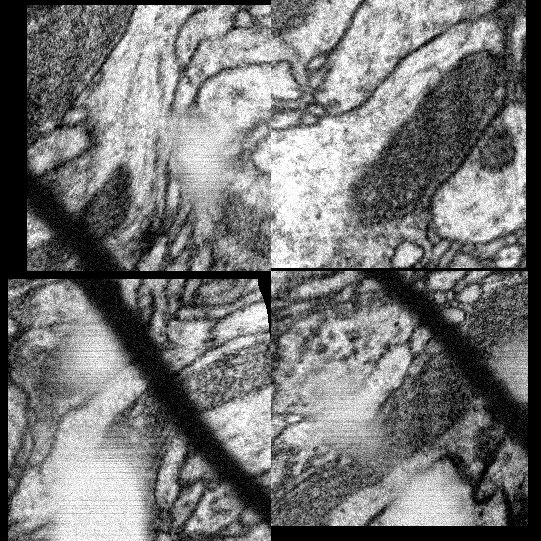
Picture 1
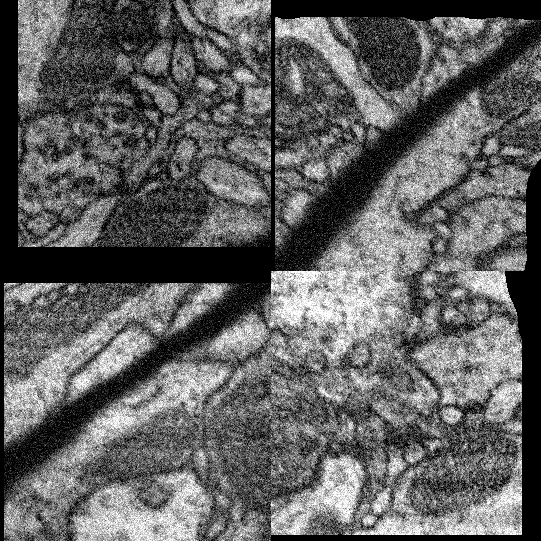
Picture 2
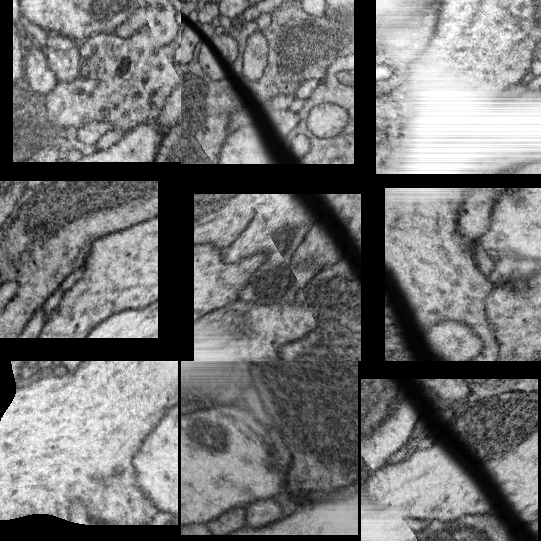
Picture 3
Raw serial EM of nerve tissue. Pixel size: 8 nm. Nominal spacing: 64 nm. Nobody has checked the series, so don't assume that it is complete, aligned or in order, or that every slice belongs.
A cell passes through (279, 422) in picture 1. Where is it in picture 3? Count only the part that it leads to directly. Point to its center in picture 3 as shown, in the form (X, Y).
(97, 129)

